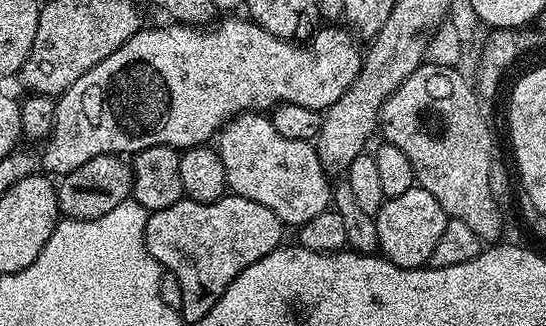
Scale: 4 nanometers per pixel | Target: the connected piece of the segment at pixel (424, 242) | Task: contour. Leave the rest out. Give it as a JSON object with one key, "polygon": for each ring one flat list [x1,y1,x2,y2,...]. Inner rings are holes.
{"polygon":[[418,186,405,190,405,194,386,197,381,210,376,212,374,217,379,252,398,268,424,267,430,261,441,234,445,234,445,226,449,219,441,202,437,202,437,198,429,194,429,190]]}

